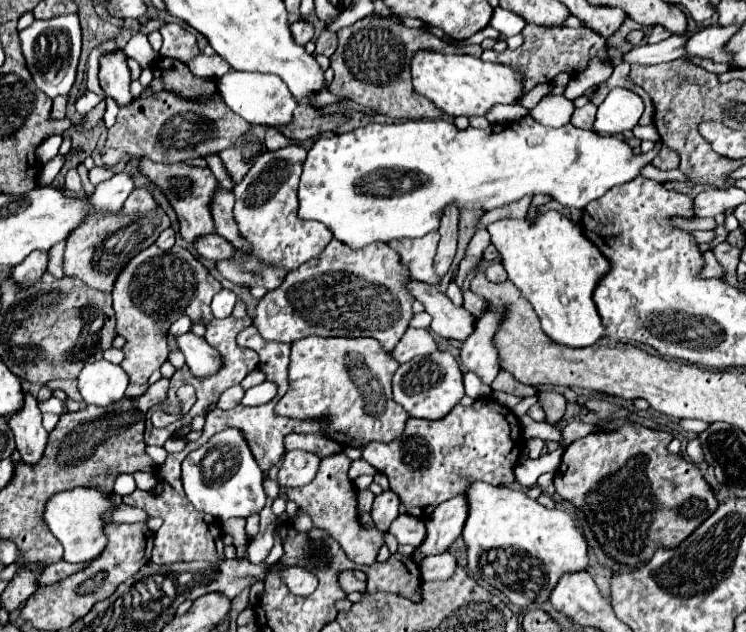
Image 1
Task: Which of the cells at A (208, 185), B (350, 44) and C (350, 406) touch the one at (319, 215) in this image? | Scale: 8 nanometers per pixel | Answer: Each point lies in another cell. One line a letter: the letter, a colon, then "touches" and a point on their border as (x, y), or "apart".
A: apart
B: touches (421, 119)
C: apart

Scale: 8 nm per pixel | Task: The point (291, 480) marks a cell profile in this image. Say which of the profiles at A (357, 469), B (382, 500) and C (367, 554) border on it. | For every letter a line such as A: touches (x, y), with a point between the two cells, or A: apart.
A: apart
B: apart
C: touches (311, 480)

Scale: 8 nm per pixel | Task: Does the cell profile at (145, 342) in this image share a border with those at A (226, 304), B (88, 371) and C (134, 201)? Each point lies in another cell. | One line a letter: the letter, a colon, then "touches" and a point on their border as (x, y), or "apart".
A: touches (211, 301)
B: touches (128, 378)
C: touches (127, 263)

